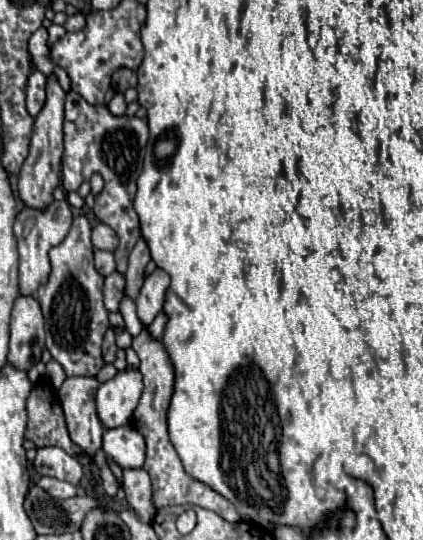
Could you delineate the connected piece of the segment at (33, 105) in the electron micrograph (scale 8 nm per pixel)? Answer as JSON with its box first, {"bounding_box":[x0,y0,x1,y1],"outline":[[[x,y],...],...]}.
{"bounding_box":[26,70,46,118],"outline":[[[34,70],[26,84],[26,110],[32,118],[38,116],[46,100],[46,76],[40,70]]]}

